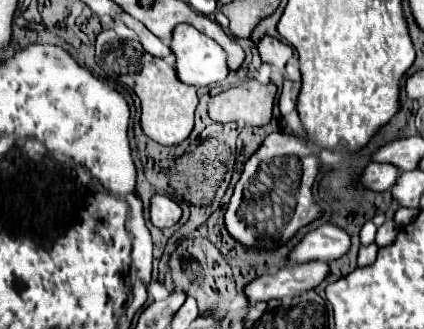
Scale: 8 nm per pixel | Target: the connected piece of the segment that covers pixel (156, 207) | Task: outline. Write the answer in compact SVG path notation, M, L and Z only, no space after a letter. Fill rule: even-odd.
M154 195L152 197L150 221L154 223L154 227L158 227L158 229L172 227L180 221L180 217L182 217L182 209L170 197L164 197L164 195Z

